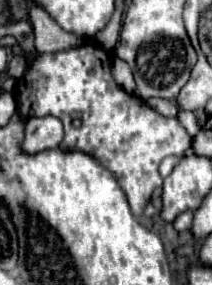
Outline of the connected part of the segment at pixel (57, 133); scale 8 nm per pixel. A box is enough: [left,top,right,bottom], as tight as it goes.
[22,117,64,153]

